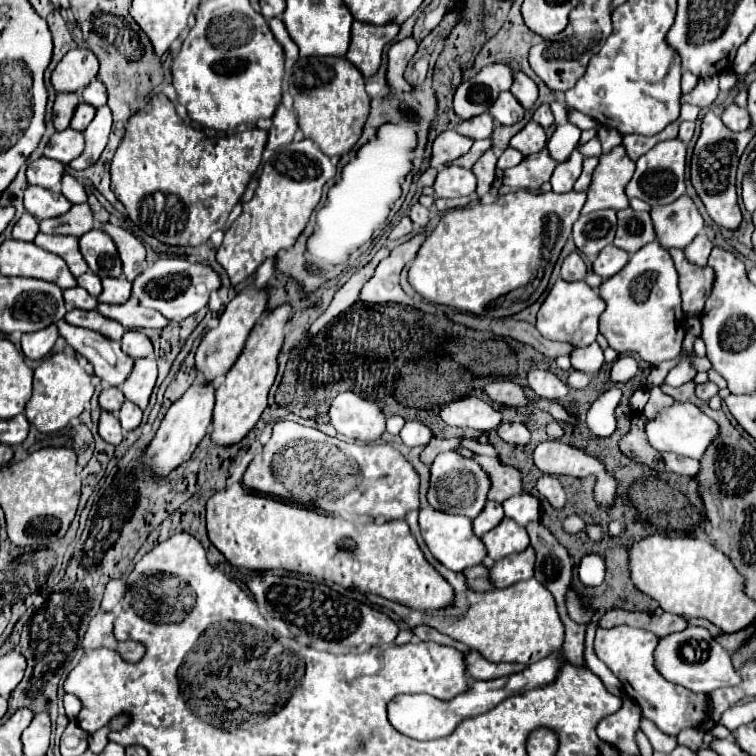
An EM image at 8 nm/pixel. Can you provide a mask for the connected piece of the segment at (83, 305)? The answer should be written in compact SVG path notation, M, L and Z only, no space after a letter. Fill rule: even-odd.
M80 286L78 288L70 288L70 290L64 290L64 300L66 300L68 310L72 310L72 308L96 310L96 306L98 306L98 300L92 298L88 292L84 292Z

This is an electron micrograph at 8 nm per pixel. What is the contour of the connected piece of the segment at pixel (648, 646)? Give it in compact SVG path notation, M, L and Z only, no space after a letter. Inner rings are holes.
M616 626L610 630L598 628L596 638L594 638L594 650L596 656L614 672L614 676L622 682L626 696L632 700L638 700L638 706L642 708L642 714L652 720L662 732L666 734L678 734L682 728L688 726L698 726L700 720L696 716L696 706L694 702L694 692L672 684L664 680L656 668L654 668L654 648L658 644L658 636L642 630L642 628L632 628L632 626Z

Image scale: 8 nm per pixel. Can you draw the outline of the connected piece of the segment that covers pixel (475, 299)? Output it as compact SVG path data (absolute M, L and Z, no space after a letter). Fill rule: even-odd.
M520 190L498 198L494 204L452 210L424 240L410 264L408 280L422 298L434 304L486 316L492 302L536 278L542 262L544 226L556 218L560 230L568 230L578 220L584 202L586 192L532 194Z

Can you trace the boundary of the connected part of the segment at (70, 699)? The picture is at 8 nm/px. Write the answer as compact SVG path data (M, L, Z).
M66 694L64 696L64 708L66 708L66 716L68 720L76 720L78 712L80 712L80 700L72 694Z

